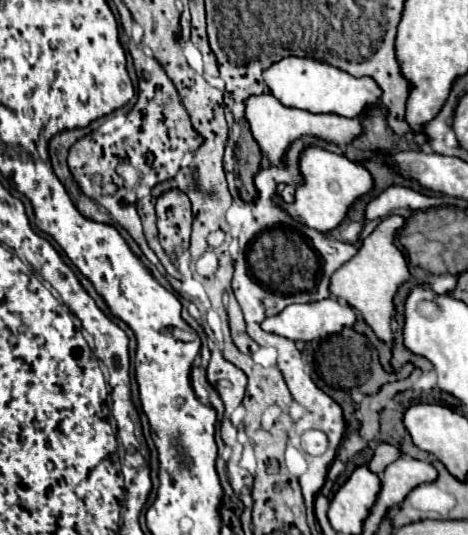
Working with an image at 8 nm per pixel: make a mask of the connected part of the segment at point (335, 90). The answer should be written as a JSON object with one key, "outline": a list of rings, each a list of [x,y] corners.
{"outline":[[[283,58],[275,66],[263,72],[263,80],[269,92],[289,108],[307,110],[313,114],[339,114],[345,118],[359,118],[363,112],[377,104],[383,90],[369,76],[355,78],[351,74],[343,74],[343,70],[335,70],[325,62],[315,62],[311,58]]]}

